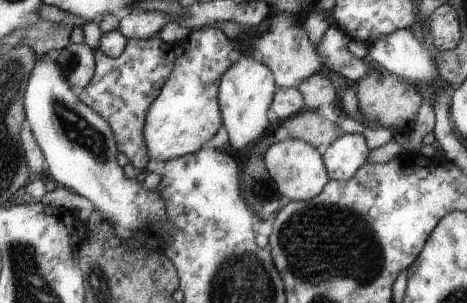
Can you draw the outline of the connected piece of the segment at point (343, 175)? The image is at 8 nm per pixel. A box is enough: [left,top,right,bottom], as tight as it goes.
[324,133,370,181]

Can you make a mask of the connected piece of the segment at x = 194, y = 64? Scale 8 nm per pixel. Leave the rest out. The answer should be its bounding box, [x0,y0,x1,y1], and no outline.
[145,27,241,162]

